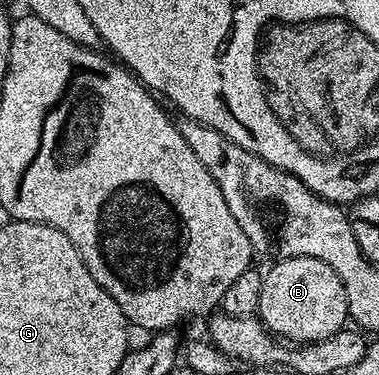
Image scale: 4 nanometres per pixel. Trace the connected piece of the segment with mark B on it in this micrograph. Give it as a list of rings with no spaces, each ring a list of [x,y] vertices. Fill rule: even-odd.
[[[283,258],[275,261],[270,271],[265,271],[262,287],[260,288],[260,304],[257,317],[266,325],[266,329],[279,339],[290,344],[305,344],[307,342],[319,342],[328,336],[332,336],[337,330],[347,325],[346,293],[344,284],[324,260],[315,258]]]

